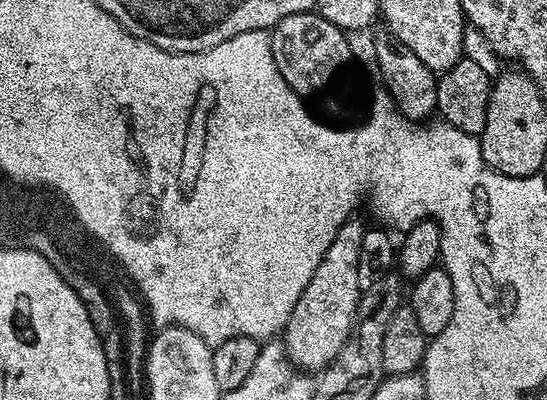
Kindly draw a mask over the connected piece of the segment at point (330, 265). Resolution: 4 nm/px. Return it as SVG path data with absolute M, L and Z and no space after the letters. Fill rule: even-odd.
M350 218L339 226L331 246L327 246L327 254L323 254L319 266L315 266L307 290L299 294L299 302L295 302L295 310L291 310L283 329L285 352L289 361L299 368L323 370L335 354L339 354L343 342L347 342L349 337L363 291L359 286L359 250L367 224L357 219Z

